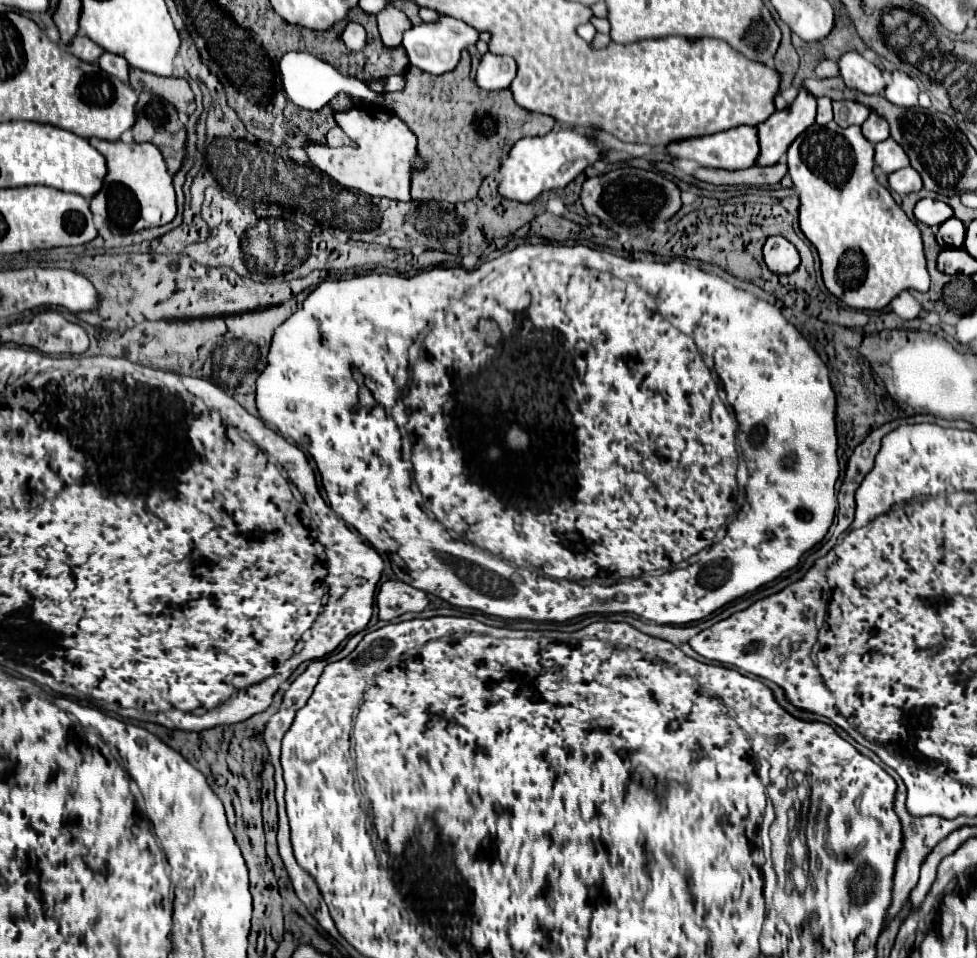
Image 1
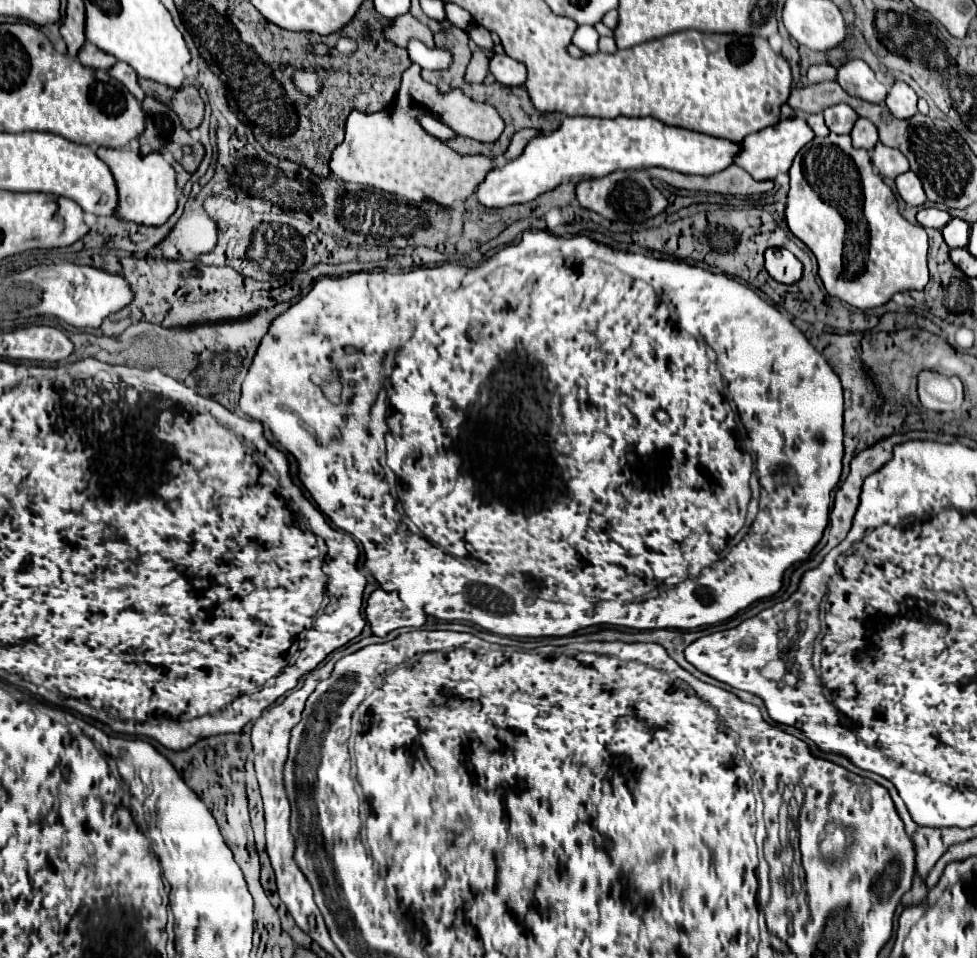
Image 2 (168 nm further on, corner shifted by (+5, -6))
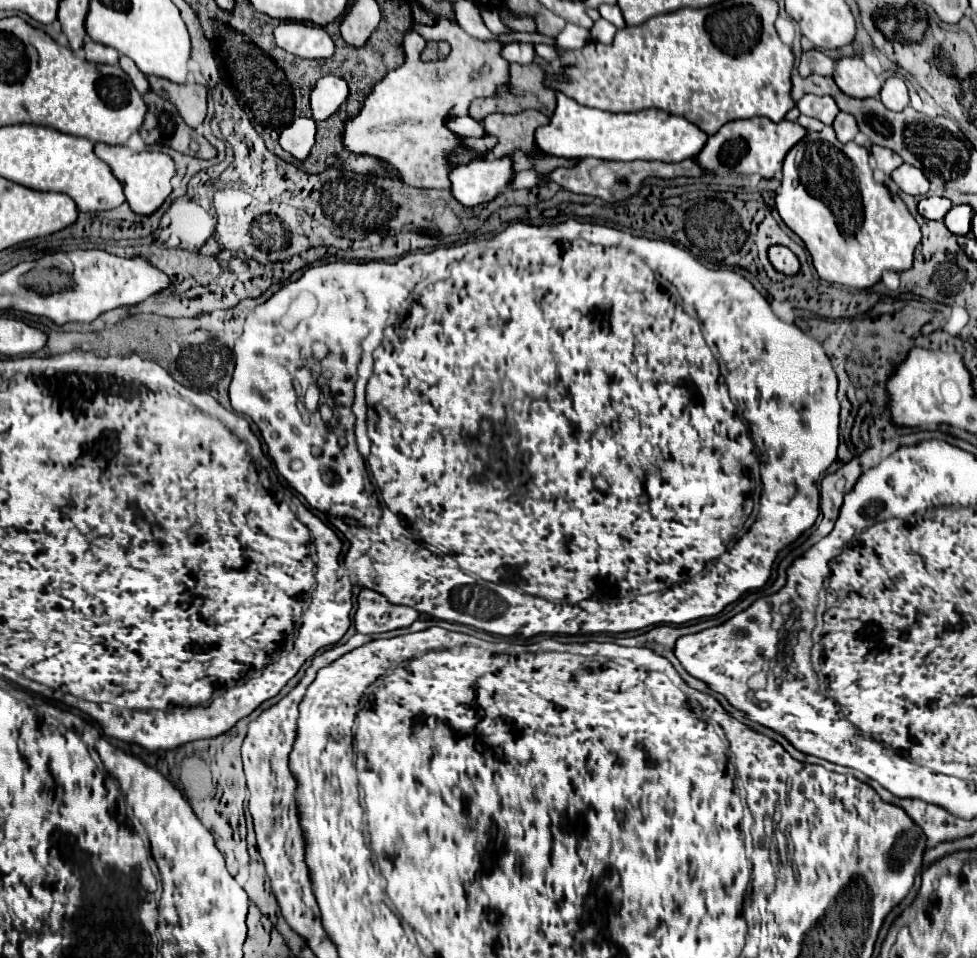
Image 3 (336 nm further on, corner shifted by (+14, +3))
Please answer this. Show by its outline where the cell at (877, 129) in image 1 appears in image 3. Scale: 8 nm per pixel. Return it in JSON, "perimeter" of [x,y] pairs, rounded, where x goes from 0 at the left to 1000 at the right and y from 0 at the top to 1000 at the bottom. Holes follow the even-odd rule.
{"perimeter":[[[859,117],[859,119],[857,119],[857,123],[855,123],[855,127],[853,127],[853,134],[855,134],[857,144],[859,144],[861,148],[873,146],[875,140],[879,138],[877,125],[875,125],[871,119],[867,119],[867,117]]]}

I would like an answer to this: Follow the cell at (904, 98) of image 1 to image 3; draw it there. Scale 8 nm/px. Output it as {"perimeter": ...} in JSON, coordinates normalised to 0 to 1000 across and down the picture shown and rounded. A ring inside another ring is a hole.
{"perimeter":[[[912,79],[906,84],[902,92],[902,106],[914,117],[922,117],[926,111],[930,111],[928,90],[920,79]]]}

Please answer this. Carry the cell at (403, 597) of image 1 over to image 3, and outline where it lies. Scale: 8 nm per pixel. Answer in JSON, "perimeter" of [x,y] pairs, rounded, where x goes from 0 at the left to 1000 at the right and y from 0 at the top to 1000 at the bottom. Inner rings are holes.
{"perimeter":[[[378,614],[367,618],[365,630],[367,635],[363,639],[363,653],[369,662],[392,662],[398,658],[415,656],[429,643],[429,639],[421,633],[400,630],[392,620],[386,620]]]}

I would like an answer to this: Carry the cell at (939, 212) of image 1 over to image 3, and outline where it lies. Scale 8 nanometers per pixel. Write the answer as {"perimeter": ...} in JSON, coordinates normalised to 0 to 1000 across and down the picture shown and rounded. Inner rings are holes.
{"perimeter":[[[955,205],[955,207],[945,207],[943,211],[941,211],[941,215],[939,215],[939,219],[941,219],[941,223],[945,225],[945,228],[949,228],[949,230],[965,230],[965,225],[973,219],[973,211],[969,209],[969,207],[959,207],[959,205]]]}

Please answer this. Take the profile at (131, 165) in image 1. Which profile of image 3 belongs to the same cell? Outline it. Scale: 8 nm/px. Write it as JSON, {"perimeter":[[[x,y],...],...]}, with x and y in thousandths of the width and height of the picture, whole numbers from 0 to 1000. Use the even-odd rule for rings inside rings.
{"perimeter":[[[97,150],[97,161],[114,175],[116,184],[124,190],[130,213],[138,223],[155,225],[175,203],[175,186],[179,182],[177,167],[167,159],[134,159],[130,152]]]}

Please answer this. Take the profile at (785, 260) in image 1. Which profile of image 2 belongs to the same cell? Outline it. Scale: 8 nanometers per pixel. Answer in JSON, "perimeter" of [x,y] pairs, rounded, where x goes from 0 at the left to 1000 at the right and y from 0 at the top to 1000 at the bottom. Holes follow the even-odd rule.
{"perimeter":[[[786,260],[784,281],[798,295],[815,295],[821,289],[821,275],[807,260]]]}

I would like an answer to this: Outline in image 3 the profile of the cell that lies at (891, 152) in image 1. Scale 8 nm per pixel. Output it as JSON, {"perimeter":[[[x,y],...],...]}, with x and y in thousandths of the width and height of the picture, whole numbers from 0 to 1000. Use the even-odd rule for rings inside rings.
{"perimeter":[[[894,150],[894,152],[892,152],[892,163],[894,163],[898,175],[900,175],[902,180],[906,180],[906,182],[912,182],[912,177],[916,177],[918,173],[924,171],[924,167],[922,167],[914,157],[904,154],[904,152],[896,152],[896,150]]]}

